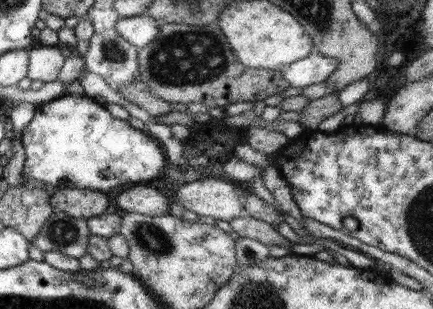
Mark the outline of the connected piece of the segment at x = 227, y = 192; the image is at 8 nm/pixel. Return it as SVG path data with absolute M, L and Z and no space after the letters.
M205 178L185 183L176 191L175 200L184 209L194 211L198 216L206 215L220 221L232 221L246 214L244 192L239 186L222 179Z

